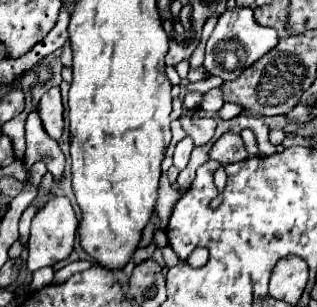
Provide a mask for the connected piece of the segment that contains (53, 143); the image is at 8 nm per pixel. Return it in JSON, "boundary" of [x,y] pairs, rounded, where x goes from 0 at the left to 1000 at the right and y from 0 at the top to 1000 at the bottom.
{"boundary":[[[107,355],[82,388],[82,557],[107,524],[145,524],[148,550],[174,593],[189,593],[208,518],[183,459],[139,427],[120,355]]]}

